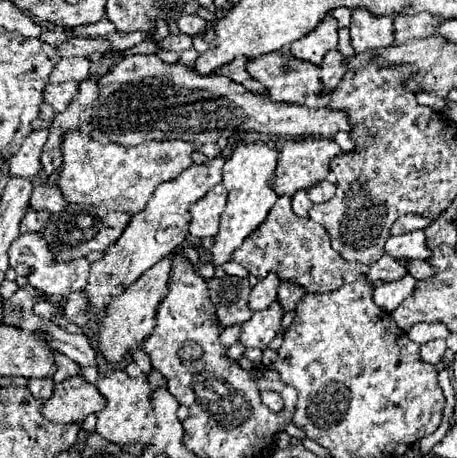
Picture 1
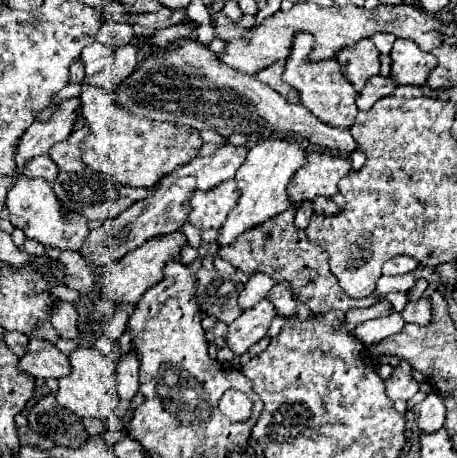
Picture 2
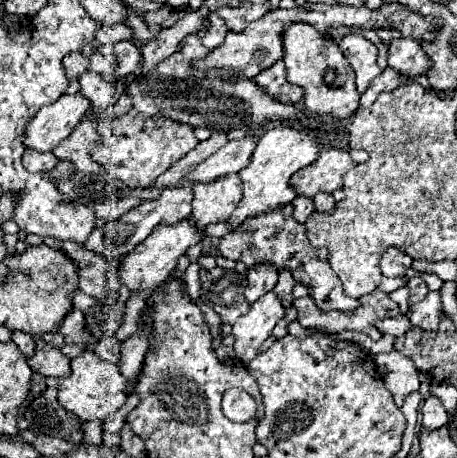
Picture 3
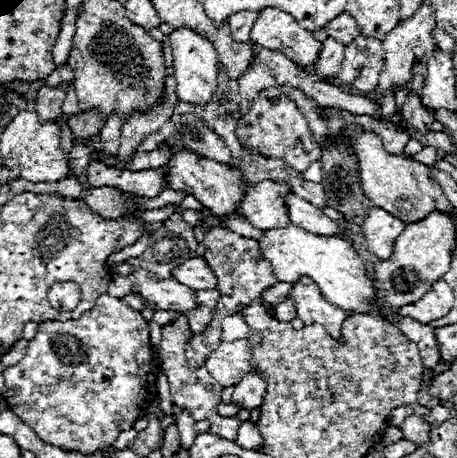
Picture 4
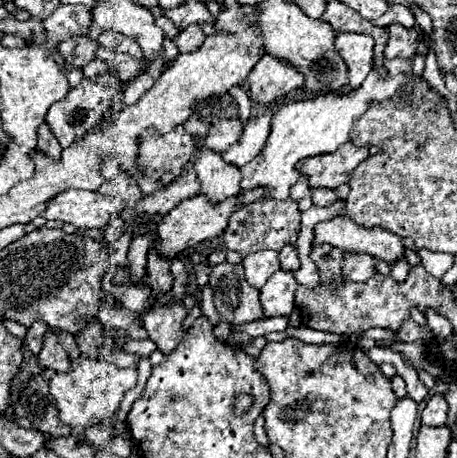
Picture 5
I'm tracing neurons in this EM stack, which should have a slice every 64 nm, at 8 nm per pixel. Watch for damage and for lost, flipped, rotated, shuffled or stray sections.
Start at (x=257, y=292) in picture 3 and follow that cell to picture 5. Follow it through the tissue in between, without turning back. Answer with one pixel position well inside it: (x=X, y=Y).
(x=259, y=267)

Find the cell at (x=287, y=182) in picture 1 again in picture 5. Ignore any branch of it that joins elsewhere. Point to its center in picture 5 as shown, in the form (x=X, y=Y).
(x=329, y=171)

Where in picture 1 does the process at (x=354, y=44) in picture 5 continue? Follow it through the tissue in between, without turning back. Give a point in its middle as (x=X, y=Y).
(x=313, y=47)

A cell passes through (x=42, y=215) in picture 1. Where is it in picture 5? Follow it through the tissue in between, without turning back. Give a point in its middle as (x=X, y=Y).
(x=48, y=143)

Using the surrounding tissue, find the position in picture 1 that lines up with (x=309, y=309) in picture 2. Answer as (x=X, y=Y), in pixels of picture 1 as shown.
(x=325, y=289)

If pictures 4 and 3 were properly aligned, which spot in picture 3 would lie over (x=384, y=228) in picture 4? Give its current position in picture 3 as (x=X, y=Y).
(x=275, y=81)

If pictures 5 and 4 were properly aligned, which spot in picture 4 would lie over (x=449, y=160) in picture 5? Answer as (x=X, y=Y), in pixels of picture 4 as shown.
(x=356, y=418)

